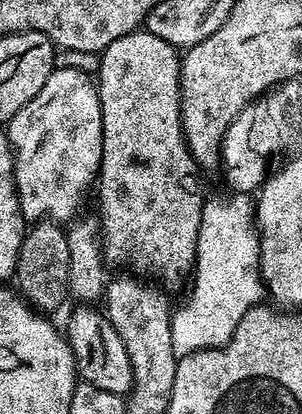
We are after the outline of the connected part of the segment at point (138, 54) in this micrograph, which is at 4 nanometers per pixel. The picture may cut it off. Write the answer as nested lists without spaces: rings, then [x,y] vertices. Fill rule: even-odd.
[[[136,31],[121,35],[121,39],[113,39],[113,43],[109,43],[109,47],[105,47],[97,57],[97,88],[103,124],[103,150],[97,178],[97,216],[103,255],[110,264],[112,261],[115,265],[132,265],[135,268],[132,270],[159,283],[179,281],[192,272],[205,200],[203,189],[199,186],[201,170],[191,158],[181,123],[180,60],[180,50],[165,43],[163,37],[146,31]]]

